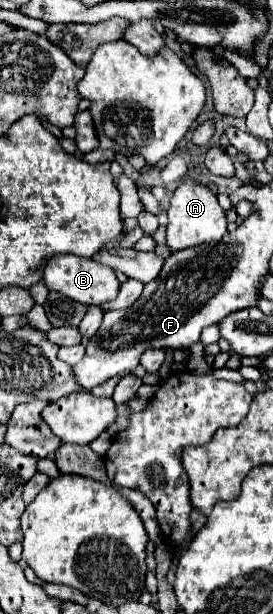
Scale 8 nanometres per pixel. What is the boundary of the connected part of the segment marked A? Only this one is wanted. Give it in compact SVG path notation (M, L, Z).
M182 179L170 197L166 227L168 227L166 245L172 251L180 251L180 249L196 247L202 243L220 241L222 235L226 233L226 215L224 215L224 209L218 205L216 195L206 185L194 179Z

